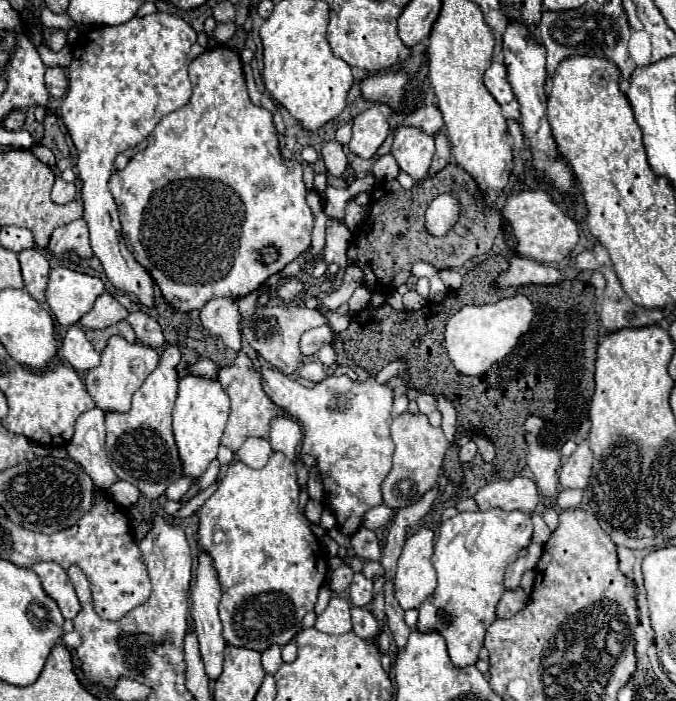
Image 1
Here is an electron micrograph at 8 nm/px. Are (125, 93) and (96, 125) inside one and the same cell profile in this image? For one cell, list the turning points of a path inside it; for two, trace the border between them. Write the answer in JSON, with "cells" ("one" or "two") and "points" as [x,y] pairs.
{"cells":"one","points":[[117,104],[101,113],[94,117]]}

